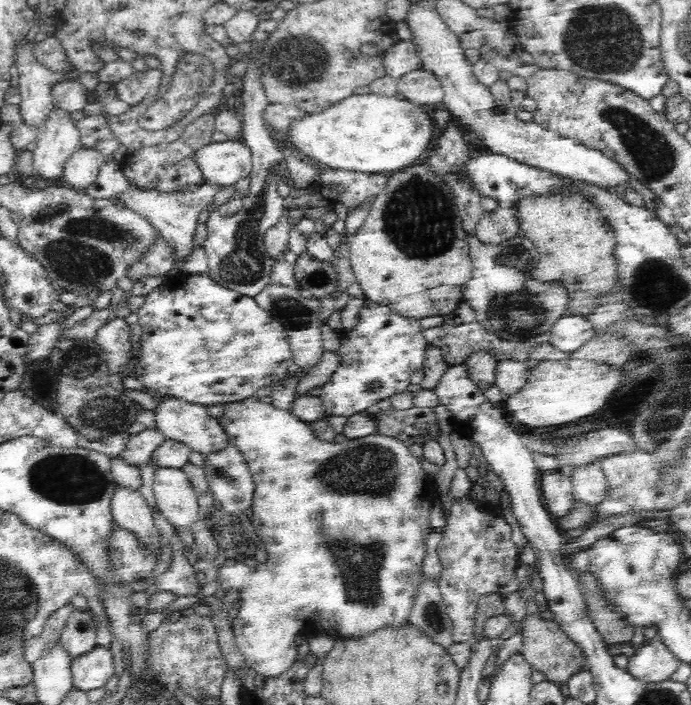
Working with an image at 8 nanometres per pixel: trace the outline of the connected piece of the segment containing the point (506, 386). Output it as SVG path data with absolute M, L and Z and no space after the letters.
M528 359L524 362L502 360L497 363L495 370L495 385L500 389L502 402L512 398L514 394L522 392L528 384L531 370L538 366L537 360Z

